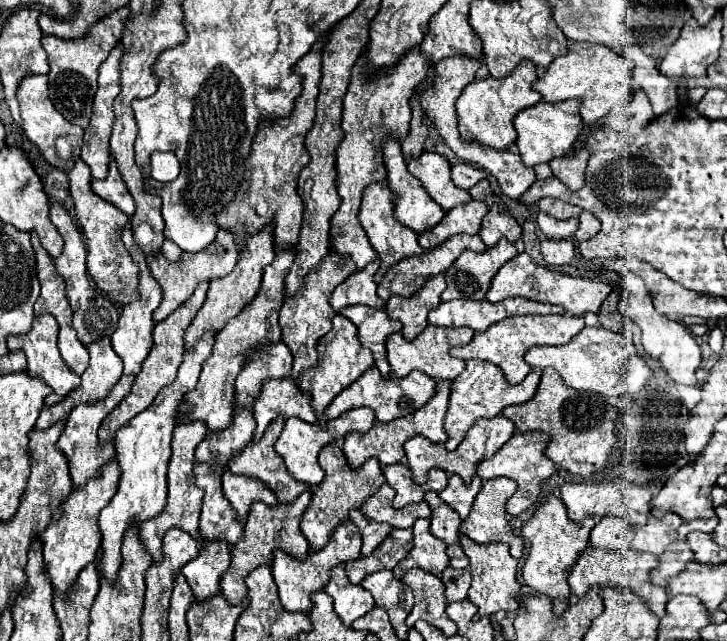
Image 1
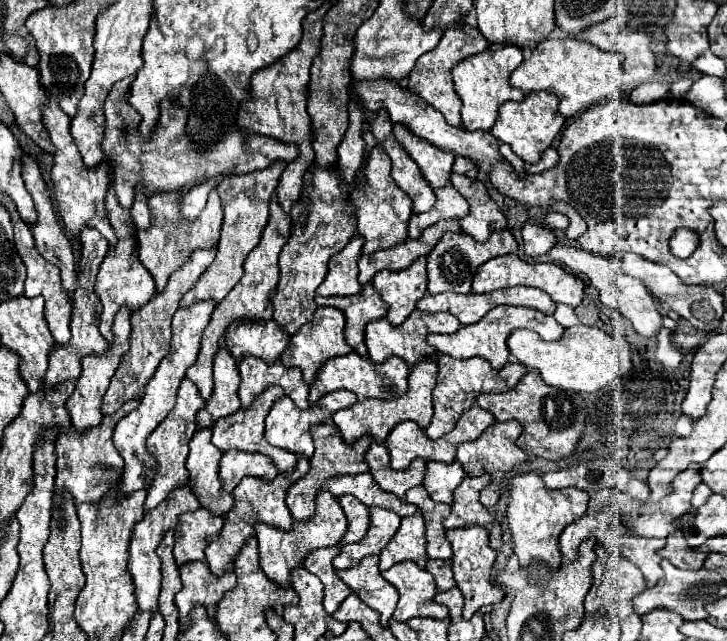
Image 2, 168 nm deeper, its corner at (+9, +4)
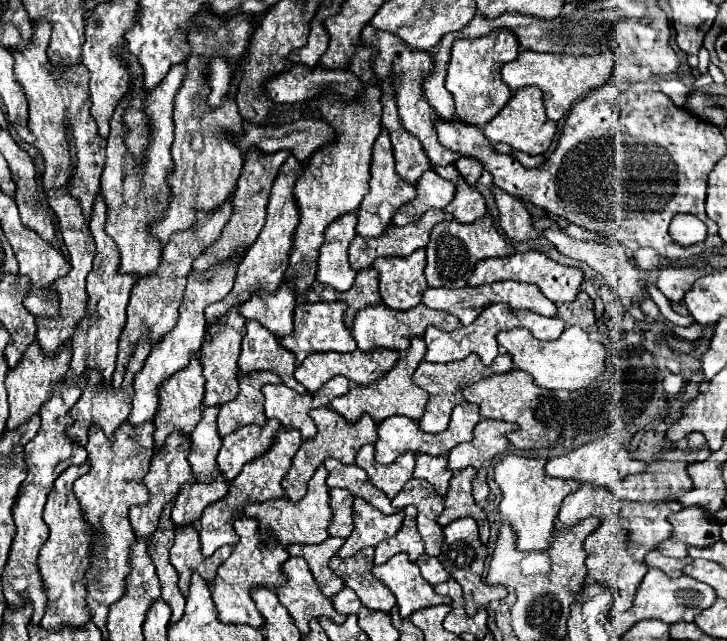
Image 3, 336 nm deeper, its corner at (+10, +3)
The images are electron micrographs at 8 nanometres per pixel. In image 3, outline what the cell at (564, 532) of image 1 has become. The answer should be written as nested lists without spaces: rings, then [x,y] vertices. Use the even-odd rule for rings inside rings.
[[[509,454],[495,466],[495,482],[503,494],[499,510],[505,522],[511,526],[517,538],[519,552],[547,550],[551,546],[551,536],[555,530],[555,520],[561,508],[561,502],[571,492],[579,490],[577,480],[557,480],[545,474],[545,458],[521,458]]]

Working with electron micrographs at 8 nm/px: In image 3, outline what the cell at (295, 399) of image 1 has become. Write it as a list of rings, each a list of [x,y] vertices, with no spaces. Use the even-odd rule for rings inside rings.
[[[247,322],[247,334],[241,342],[241,356],[239,356],[239,370],[243,374],[253,372],[275,372],[279,378],[283,378],[283,384],[287,388],[295,390],[297,394],[307,394],[305,386],[299,384],[293,376],[295,370],[295,356],[279,346],[279,340],[265,330],[261,324]]]

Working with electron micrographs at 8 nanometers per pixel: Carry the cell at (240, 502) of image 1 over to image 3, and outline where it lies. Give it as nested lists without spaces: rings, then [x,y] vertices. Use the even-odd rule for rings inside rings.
[[[267,420],[267,424],[261,428],[245,426],[225,436],[217,456],[217,464],[227,484],[231,484],[241,474],[247,462],[263,456],[275,444],[277,430],[277,420]]]

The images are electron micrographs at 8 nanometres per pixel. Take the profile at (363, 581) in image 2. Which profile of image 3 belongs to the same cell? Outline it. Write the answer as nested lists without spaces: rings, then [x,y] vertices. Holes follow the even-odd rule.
[[[363,548],[349,560],[339,560],[333,556],[329,560],[329,568],[349,586],[361,600],[361,604],[369,610],[381,610],[381,612],[391,612],[395,606],[395,596],[393,592],[381,584],[371,572],[373,568],[373,548]]]

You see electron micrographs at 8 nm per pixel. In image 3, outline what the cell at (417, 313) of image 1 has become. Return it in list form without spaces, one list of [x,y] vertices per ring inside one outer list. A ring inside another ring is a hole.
[[[417,250],[407,258],[377,258],[373,268],[379,272],[379,294],[383,304],[391,310],[409,310],[421,302],[423,292],[427,290],[427,282],[423,276],[425,270],[425,252]]]

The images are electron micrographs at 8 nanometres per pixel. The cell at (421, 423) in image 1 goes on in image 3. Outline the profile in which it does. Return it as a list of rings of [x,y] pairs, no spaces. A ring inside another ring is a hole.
[[[413,338],[413,344],[409,346],[409,350],[405,352],[405,356],[401,356],[399,364],[393,368],[393,372],[389,372],[389,376],[381,378],[373,388],[357,388],[357,386],[351,386],[345,396],[341,398],[333,398],[331,400],[331,408],[341,414],[347,422],[357,422],[361,418],[361,414],[369,414],[375,424],[383,422],[385,418],[389,416],[413,416],[415,422],[421,420],[421,416],[425,414],[425,406],[429,402],[429,392],[425,392],[423,388],[419,388],[415,382],[413,382],[413,372],[415,368],[421,364],[421,360],[425,358],[425,342],[423,338]]]

